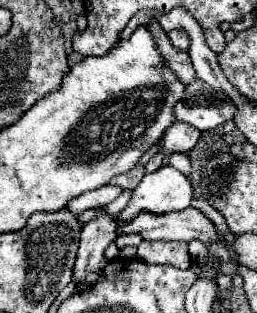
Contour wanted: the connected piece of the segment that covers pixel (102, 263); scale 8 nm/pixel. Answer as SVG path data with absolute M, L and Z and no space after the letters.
M100 215L98 219L86 223L82 227L80 235L80 247L78 247L78 257L74 265L74 275L72 281L80 283L84 277L92 271L100 273L106 267L106 257L104 249L116 239L116 229L114 229L114 217L110 215Z

